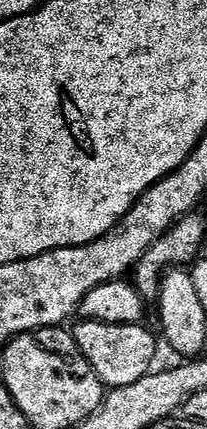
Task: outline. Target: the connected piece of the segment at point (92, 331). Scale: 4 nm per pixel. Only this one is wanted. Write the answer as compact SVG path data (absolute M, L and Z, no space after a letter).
M109 321L79 322L81 325L74 329L78 347L84 352L84 357L92 365L105 386L117 389L130 383L138 383L153 368L152 360L156 357L156 337L150 330L139 325L115 325Z

